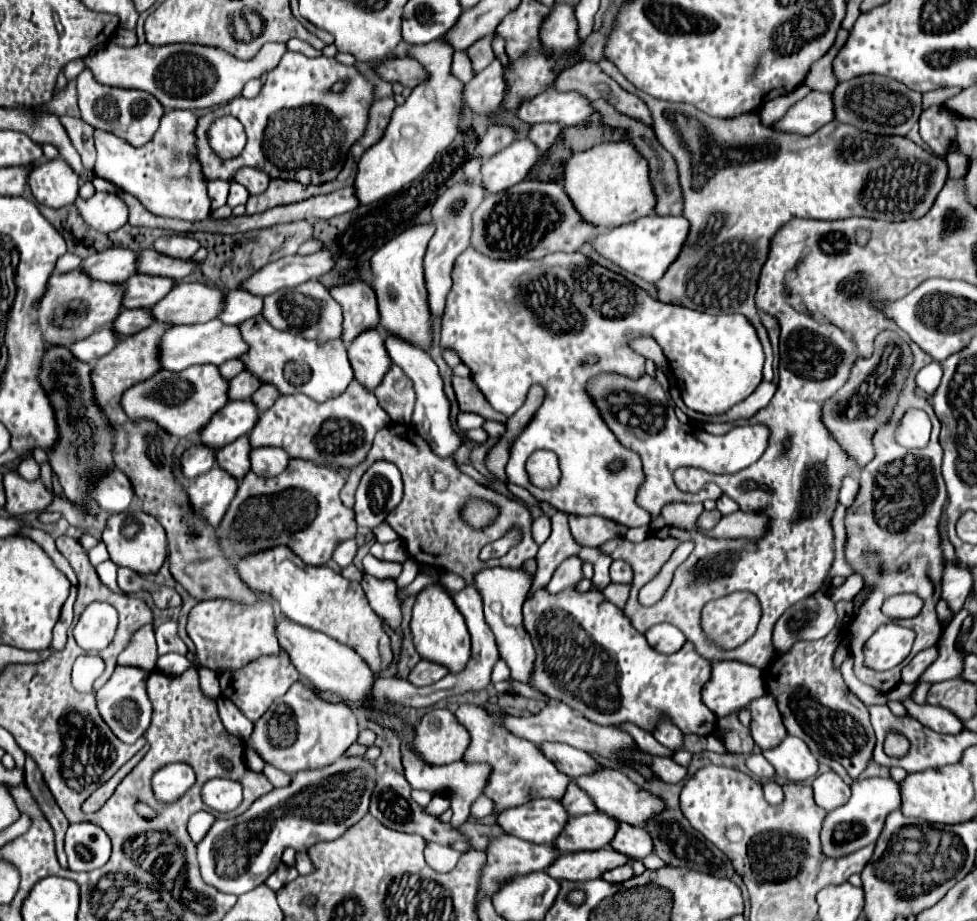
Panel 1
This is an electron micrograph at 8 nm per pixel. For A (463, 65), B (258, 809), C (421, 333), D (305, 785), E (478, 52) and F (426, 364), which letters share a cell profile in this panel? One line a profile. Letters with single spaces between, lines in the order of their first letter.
A
B D
C
E
F

